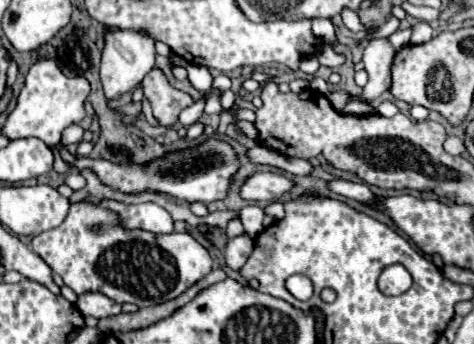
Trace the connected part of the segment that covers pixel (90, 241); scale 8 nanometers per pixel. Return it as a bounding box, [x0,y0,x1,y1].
[32,203,214,307]

